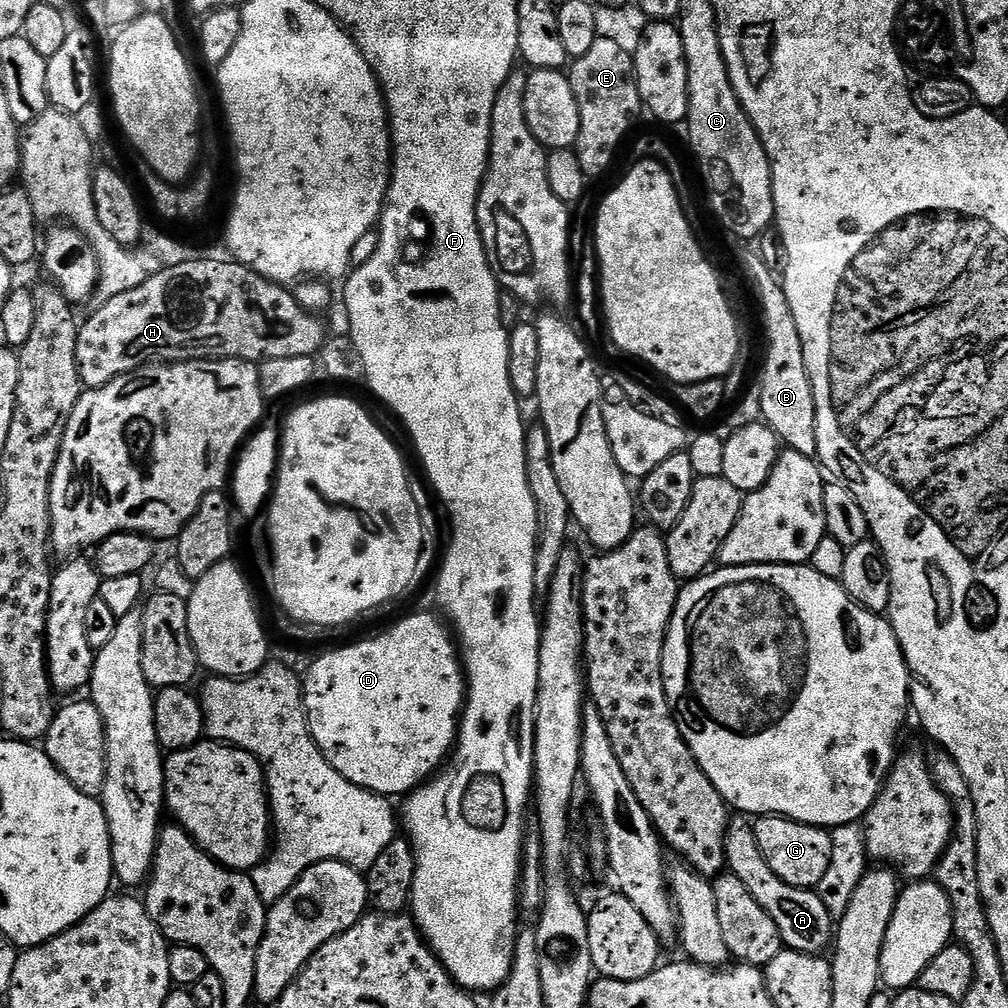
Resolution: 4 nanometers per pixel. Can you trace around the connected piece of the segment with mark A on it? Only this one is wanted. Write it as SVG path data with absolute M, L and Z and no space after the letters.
M736 819L729 823L726 834L727 871L736 876L738 882L744 883L746 890L750 890L754 898L758 898L758 906L762 906L762 910L766 910L766 914L774 918L774 926L778 926L778 934L784 948L793 948L796 952L805 952L811 956L823 953L823 948L833 943L834 920L822 904L822 898L816 890L782 882L782 878L778 878L778 874L770 870L758 846L755 827L747 819Z

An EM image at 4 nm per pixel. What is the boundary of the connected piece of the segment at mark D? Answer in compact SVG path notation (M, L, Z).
M416 612L405 620L400 620L389 632L376 636L373 640L364 640L361 644L348 644L345 648L336 648L325 656L317 655L312 661L307 675L303 677L304 710L308 713L308 729L326 762L342 774L354 786L376 792L380 796L389 798L407 797L409 792L432 779L441 771L442 765L449 759L456 742L456 733L460 726L460 713L464 710L466 699L466 677L462 667L461 657L458 655L457 645L454 643L453 633L449 625L439 615L431 616L428 612Z

